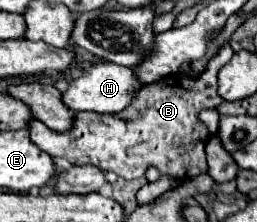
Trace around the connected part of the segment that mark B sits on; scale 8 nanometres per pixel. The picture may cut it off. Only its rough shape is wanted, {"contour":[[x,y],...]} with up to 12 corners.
{"contour":[[217,68],[141,86],[119,114],[79,112],[65,132],[31,120],[53,158],[121,178],[151,166],[207,172],[197,112],[223,102]]}

